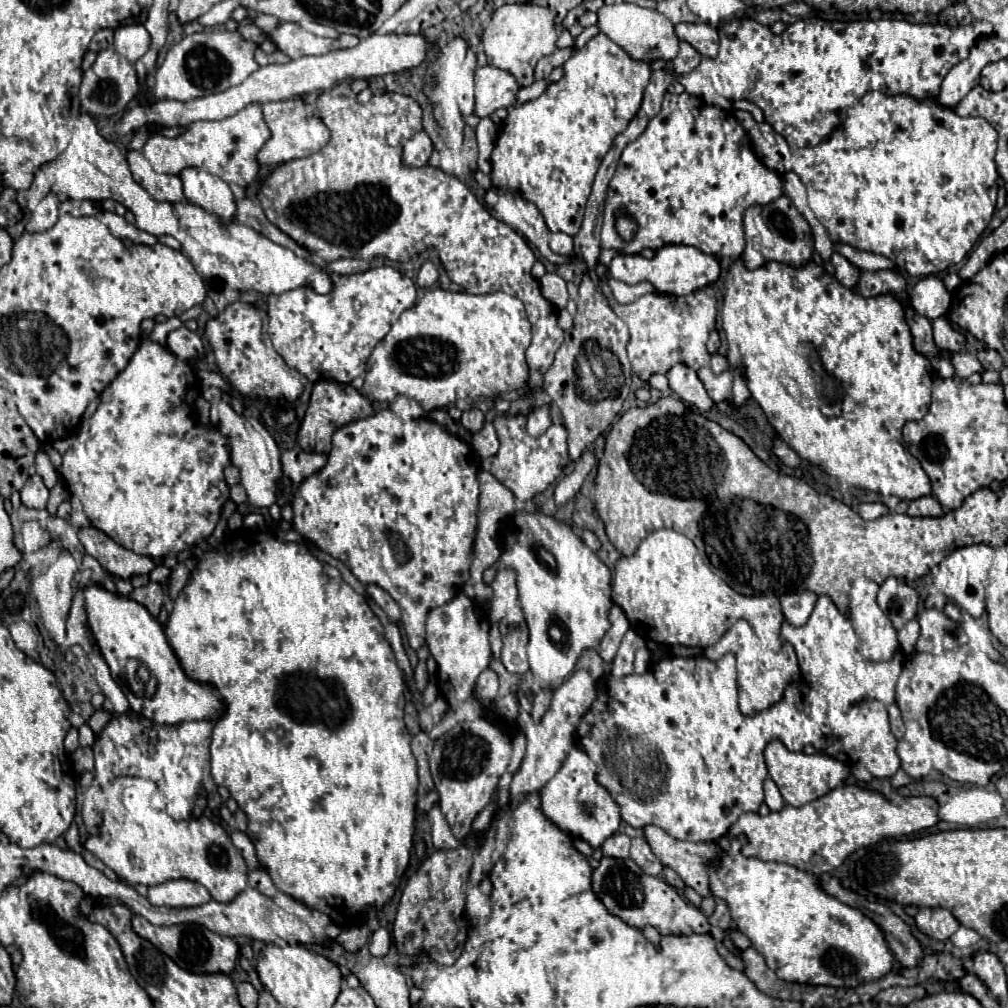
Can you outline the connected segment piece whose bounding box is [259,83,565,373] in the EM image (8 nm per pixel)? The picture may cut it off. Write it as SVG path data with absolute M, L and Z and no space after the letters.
M339 83L315 99L317 115L329 125L331 141L321 151L323 159L295 159L279 167L265 181L259 201L267 211L267 219L283 233L295 239L301 247L309 249L323 261L339 257L373 259L387 257L391 261L409 261L425 249L435 249L447 277L461 285L467 293L493 293L505 291L525 303L527 317L533 325L533 341L525 353L531 369L545 373L553 365L553 355L563 343L563 329L557 325L557 309L541 295L541 287L531 275L535 255L527 241L509 225L495 219L477 197L457 179L445 175L437 167L405 167L401 159L404 144L423 129L421 105L401 93L373 95L369 103L359 105L349 83Z

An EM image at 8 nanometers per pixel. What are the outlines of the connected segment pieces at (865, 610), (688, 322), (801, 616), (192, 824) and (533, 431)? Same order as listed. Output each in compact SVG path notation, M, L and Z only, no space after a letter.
M859 577L853 581L851 585L851 591L849 591L849 621L859 637L859 647L861 647L861 657L865 661L889 661L893 659L895 655L901 655L903 657L903 663L905 659L911 654L899 652L899 641L897 641L897 631L895 627L891 625L889 617L879 609L877 605L877 591L879 591L879 585L867 577Z
M601 283L601 289L607 297L607 301L613 305L619 319L625 321L629 327L631 339L627 345L629 361L633 365L633 373L641 381L649 381L655 373L667 373L673 365L683 363L691 369L701 369L707 365L711 355L707 353L705 345L709 339L709 333L715 329L717 321L717 301L711 297L709 291L693 291L687 297L677 295L661 295L661 293L647 293L645 297L629 303L619 305L615 303L609 287Z
M803 591L797 595L783 595L781 597L781 609L785 615L785 621L793 627L805 625L813 607L815 607L817 595L811 591Z
M117 777L115 781L111 781L105 787L107 809L103 813L99 831L97 835L89 835L83 847L89 853L93 853L97 859L101 859L129 885L141 883L151 887L151 885L165 883L169 879L189 879L207 887L215 901L231 901L231 897L237 897L247 887L247 869L239 851L233 847L229 833L221 825L215 825L213 821L209 821L207 817L189 817L189 819L175 821L165 811L153 809L151 795L155 791L157 791L157 785L143 777Z
M541 407L537 411L533 411L527 417L527 433L531 437L539 437L541 433L545 433L551 427L551 417L549 417L549 407Z

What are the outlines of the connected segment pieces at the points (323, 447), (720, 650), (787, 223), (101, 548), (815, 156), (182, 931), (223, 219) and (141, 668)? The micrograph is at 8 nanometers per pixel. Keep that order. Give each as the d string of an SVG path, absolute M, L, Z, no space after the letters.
M319 381L313 387L309 407L299 428L299 445L305 451L315 451L315 453L329 453L331 451L331 437L337 429L341 429L347 423L353 423L357 419L371 417L375 413L373 403L365 399L353 385L339 385L337 381Z
M737 621L727 629L727 633L711 647L705 649L707 659L721 659L725 653L733 653L737 657L737 685L739 685L739 709L745 715L757 715L779 703L783 699L785 689L801 679L801 669L795 657L793 647L783 647L775 655L765 655L757 635L749 629L747 621Z
M781 195L779 199L767 203L765 207L761 207L761 217L765 221L765 225L771 229L771 233L775 235L775 245L771 249L757 249L753 245L745 245L743 251L743 261L749 269L753 269L753 265L761 265L765 261L779 261L785 265L803 265L811 259L813 253L813 237L811 237L811 227L805 221L805 217L795 209L795 205L791 203L791 199L787 195Z
M95 527L79 529L79 541L83 543L85 551L95 557L99 565L113 577L131 579L135 575L149 575L155 569L153 559L123 549Z
M869 91L861 99L853 103L853 107L847 111L847 117L843 123L829 135L829 139L821 141L815 147L803 147L791 151L791 165L793 171L799 175L803 185L807 187L807 203L813 211L813 215L821 221L821 225L827 229L831 241L845 243L861 251L871 251L889 257L897 267L903 267L911 277L927 277L937 275L941 271L959 267L973 245L979 241L981 233L985 231L995 212L997 201L997 167L995 167L995 151L997 151L997 139L999 133L995 127L985 121L983 117L959 117L951 111L951 107L941 105L935 97L911 97L911 95L883 95L881 91Z
M135 915L133 917L133 929L139 937L149 939L157 949L161 949L165 955L169 955L181 969L191 973L225 973L229 975L235 970L239 959L240 946L231 937L221 937L209 929L203 929L201 925L173 925L173 927L157 927L151 925L145 917Z
M191 167L181 173L181 181L183 181L183 200L215 215L221 225L229 225L235 221L237 211L235 195L231 193L229 185L223 183L219 177L213 177L203 169Z
M87 585L83 597L97 647L111 669L111 677L123 689L135 713L159 725L179 725L207 717L213 721L219 719L223 703L215 697L209 685L191 681L183 673L161 623L143 605L129 597L119 597L101 585Z

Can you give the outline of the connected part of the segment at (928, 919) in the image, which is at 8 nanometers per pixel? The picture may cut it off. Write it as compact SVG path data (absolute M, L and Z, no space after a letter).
M943 907L921 909L915 917L915 923L923 933L927 933L929 937L939 939L939 941L949 939L959 929L959 923L953 917L953 913L949 909L943 909Z

